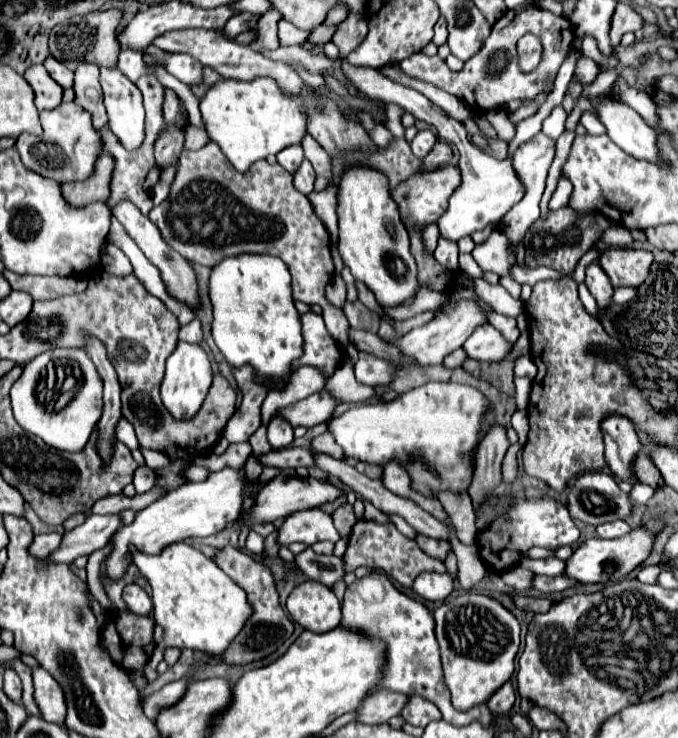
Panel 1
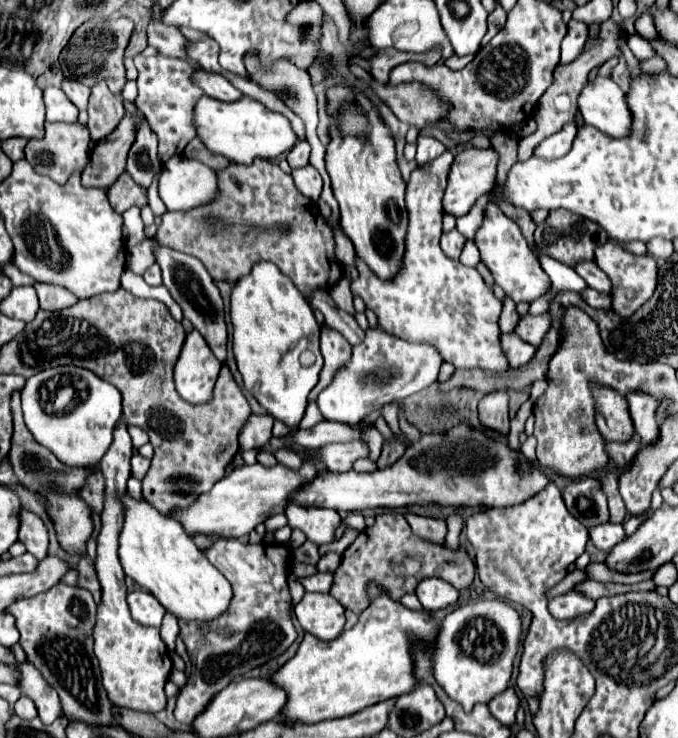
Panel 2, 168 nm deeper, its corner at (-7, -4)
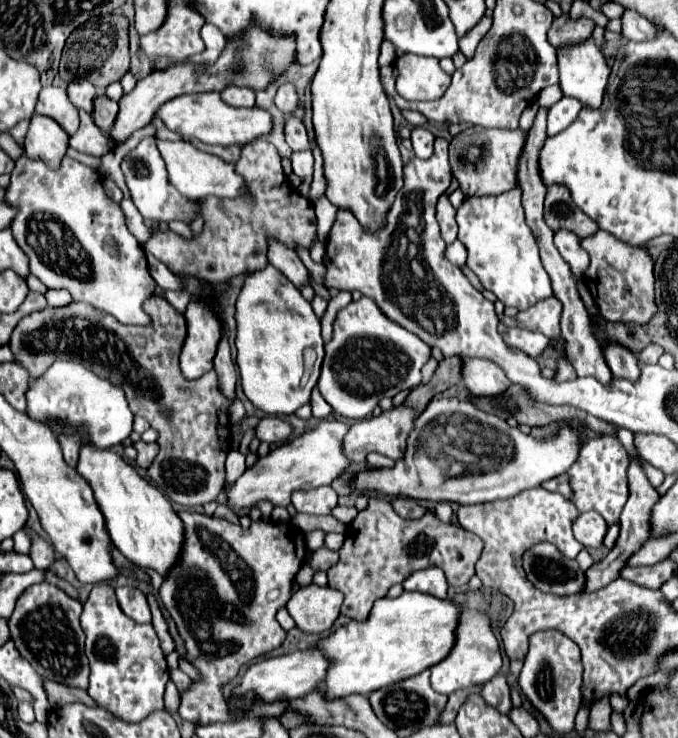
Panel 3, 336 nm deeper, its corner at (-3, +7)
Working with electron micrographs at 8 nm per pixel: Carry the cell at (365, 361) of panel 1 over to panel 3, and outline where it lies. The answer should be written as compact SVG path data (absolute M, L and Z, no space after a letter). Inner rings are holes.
M363 297L359 301L351 301L347 307L343 307L337 313L335 323L333 323L333 339L325 345L325 359L323 359L321 377L319 377L317 387L323 395L323 399L333 407L333 413L343 415L347 419L365 419L377 407L381 395L393 397L399 391L419 385L421 383L421 367L429 361L429 357L431 357L431 347L425 341L421 341L419 337L415 337L411 331L403 329L401 325L389 321L379 311L375 301L371 301L369 297ZM333 369L339 369L339 373L345 373L345 387L337 379L337 373Z

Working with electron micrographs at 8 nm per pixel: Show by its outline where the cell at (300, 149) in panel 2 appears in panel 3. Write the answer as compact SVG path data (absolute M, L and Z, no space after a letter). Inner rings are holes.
M291 117L285 125L285 141L293 151L307 151L309 149L309 139L307 139L307 129L299 117Z

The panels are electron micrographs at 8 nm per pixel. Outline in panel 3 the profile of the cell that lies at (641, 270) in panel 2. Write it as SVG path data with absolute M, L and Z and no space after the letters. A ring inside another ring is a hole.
M597 231L591 237L581 239L583 249L591 257L591 265L585 271L585 285L595 297L601 315L607 321L633 321L645 325L655 315L655 275L653 259L641 247L627 245L611 233Z

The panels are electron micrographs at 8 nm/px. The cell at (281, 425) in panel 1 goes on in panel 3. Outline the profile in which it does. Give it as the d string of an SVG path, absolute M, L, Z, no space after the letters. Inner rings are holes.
M267 265L265 269L259 269L251 275L247 275L243 289L237 297L235 305L235 319L237 319L237 367L241 373L241 385L249 401L267 413L293 413L301 405L309 403L311 389L315 387L321 371L323 361L323 339L321 339L321 321L311 309L311 303L303 299L301 291L283 277L273 265ZM304 355L311 355L315 361L313 367L305 367Z

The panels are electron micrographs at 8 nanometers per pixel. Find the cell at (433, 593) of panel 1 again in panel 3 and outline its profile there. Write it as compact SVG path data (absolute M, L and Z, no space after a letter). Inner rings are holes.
M427 567L423 571L415 571L405 583L405 591L429 593L437 599L447 599L447 577L439 567Z

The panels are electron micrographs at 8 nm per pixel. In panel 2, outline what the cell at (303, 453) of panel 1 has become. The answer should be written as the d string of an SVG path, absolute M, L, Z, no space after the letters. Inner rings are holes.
M355 440L345 444L327 444L317 452L323 456L323 460L327 460L327 468L331 472L349 472L355 460L369 456L369 446L361 440Z

